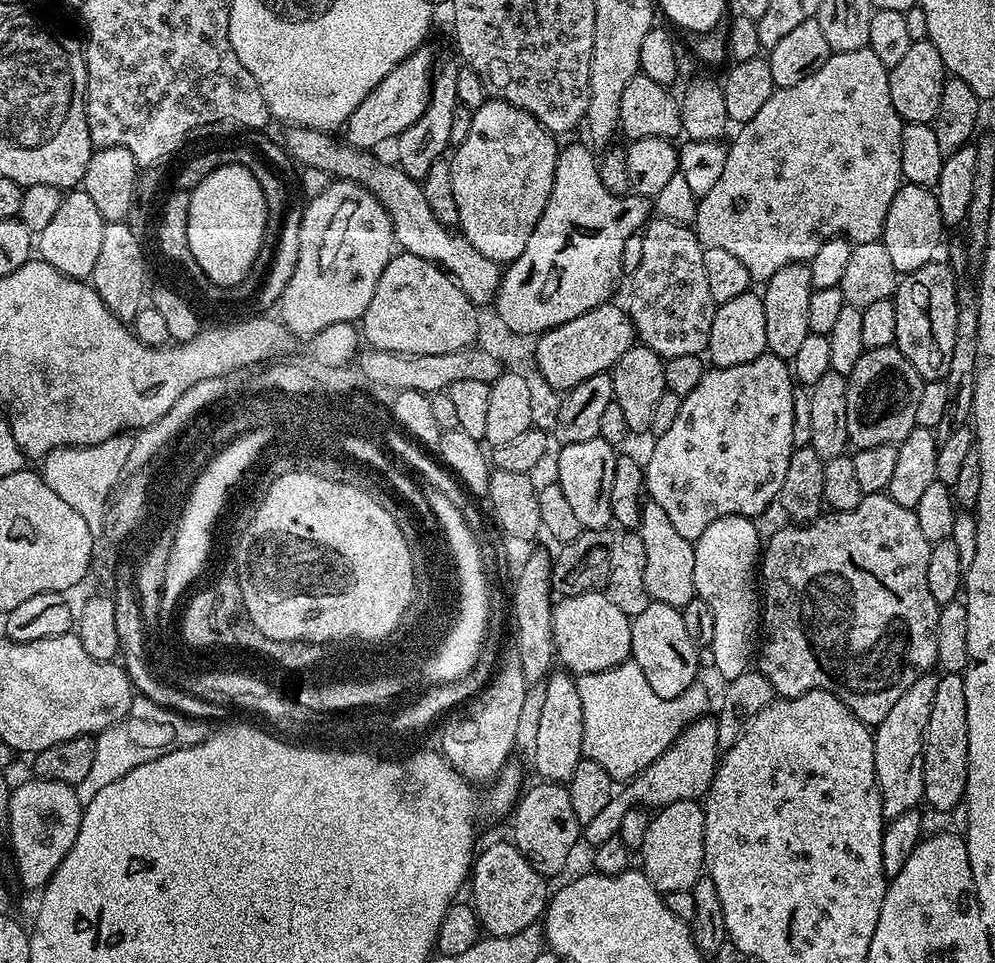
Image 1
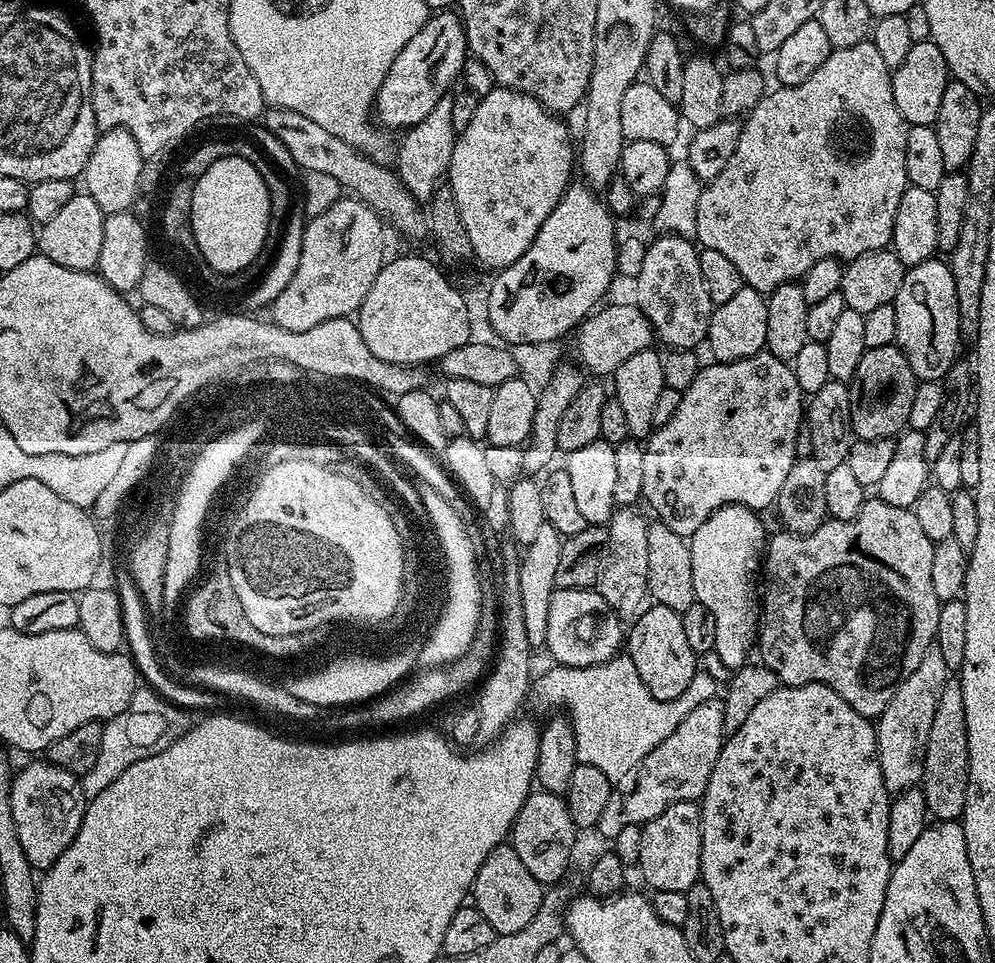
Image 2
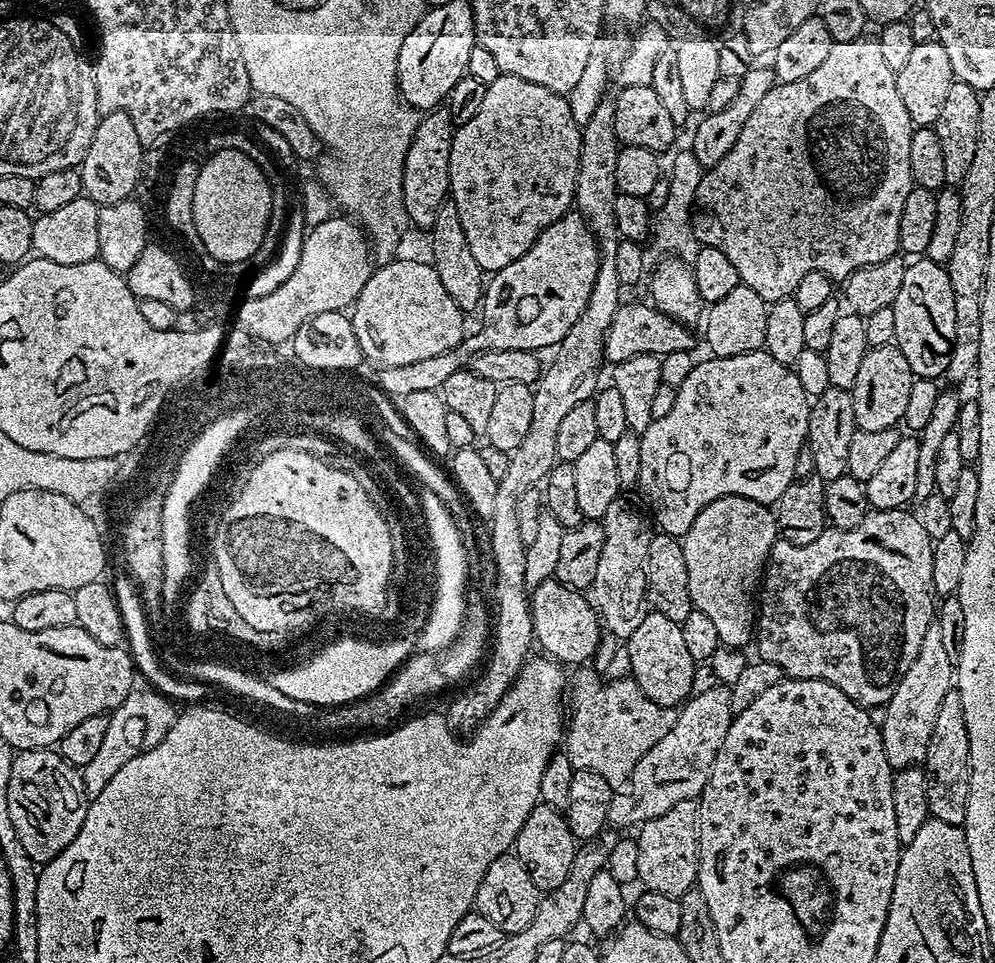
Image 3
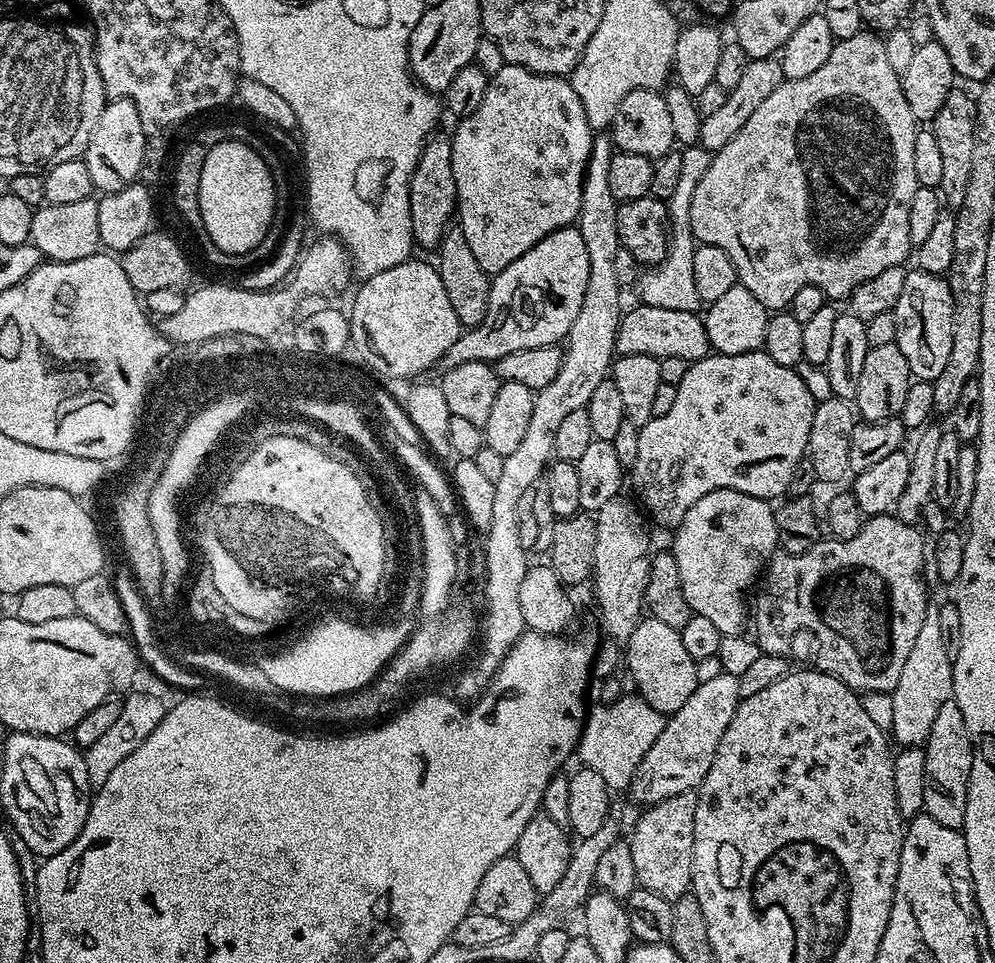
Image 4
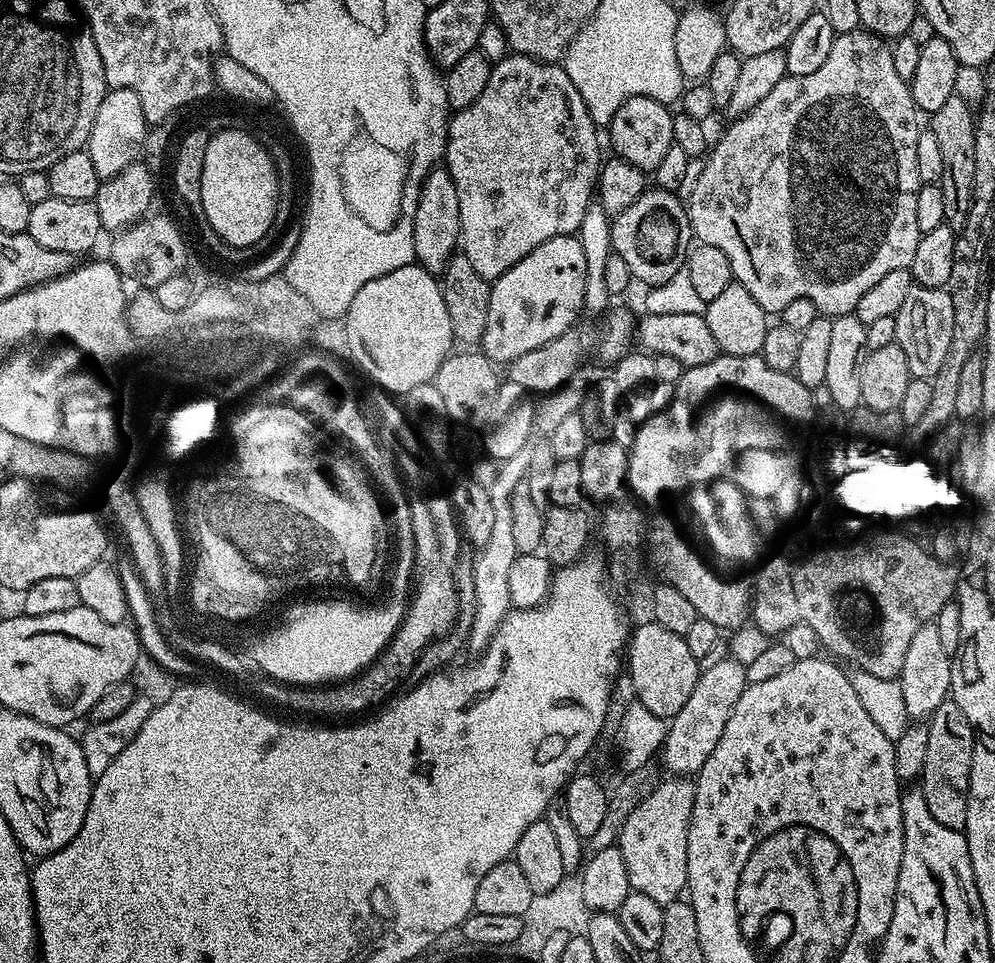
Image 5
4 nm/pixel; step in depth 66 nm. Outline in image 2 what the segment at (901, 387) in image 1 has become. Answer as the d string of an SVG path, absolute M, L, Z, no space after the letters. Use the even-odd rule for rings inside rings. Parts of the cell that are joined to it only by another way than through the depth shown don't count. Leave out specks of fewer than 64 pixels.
M896 344L867 349L858 364L855 376L850 381L853 437L857 440L899 437L908 428L910 406L914 403L917 383L910 362Z

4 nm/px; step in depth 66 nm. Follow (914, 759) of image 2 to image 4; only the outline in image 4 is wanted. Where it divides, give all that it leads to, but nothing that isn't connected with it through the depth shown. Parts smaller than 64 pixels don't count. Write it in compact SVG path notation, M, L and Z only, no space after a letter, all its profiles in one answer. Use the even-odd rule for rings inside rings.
M929 597L926 606L926 618L922 620L921 629L914 640L913 649L902 666L898 686L891 693L894 722L890 732L897 745L901 747L917 747L927 740L930 727L934 724L935 715L945 701L952 696L952 656L942 638L941 622L942 602L936 597Z

